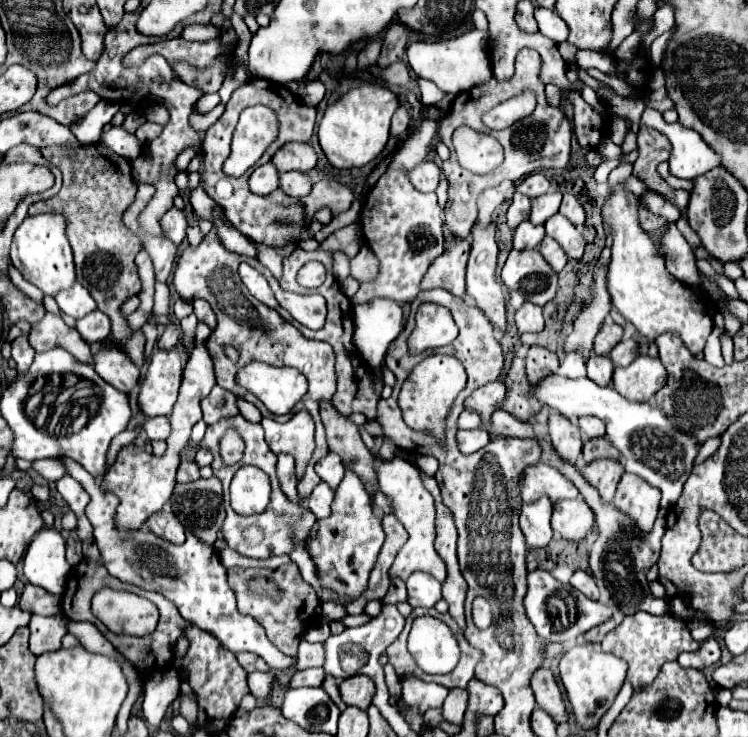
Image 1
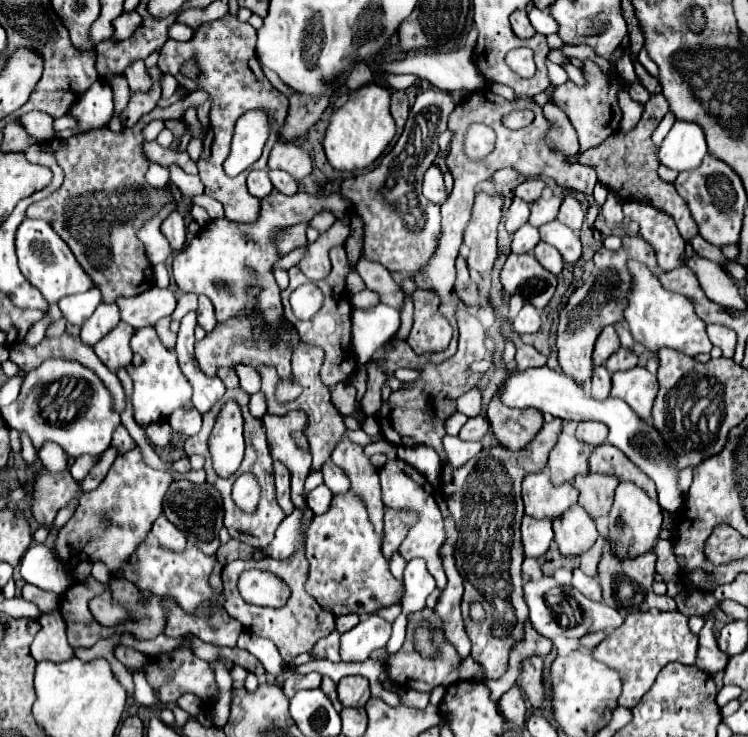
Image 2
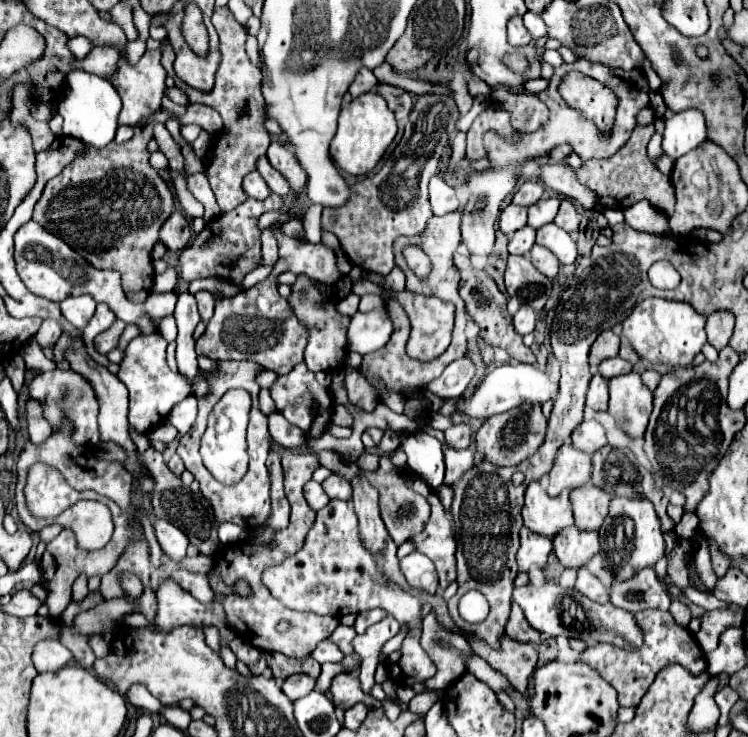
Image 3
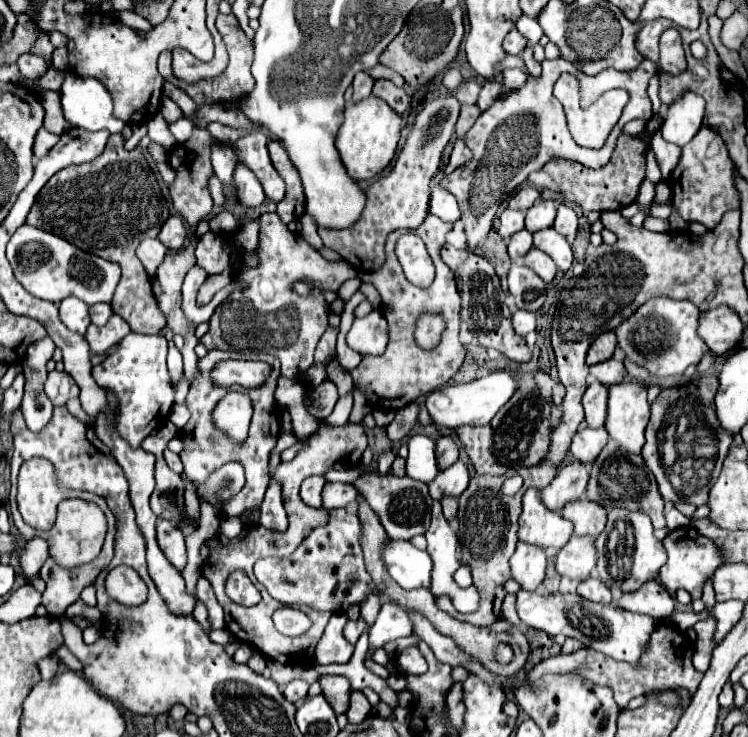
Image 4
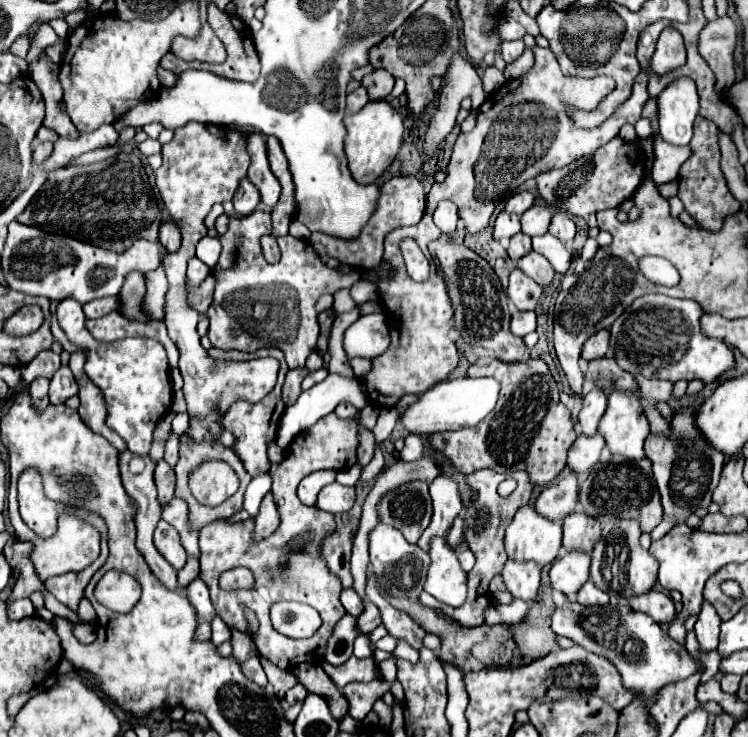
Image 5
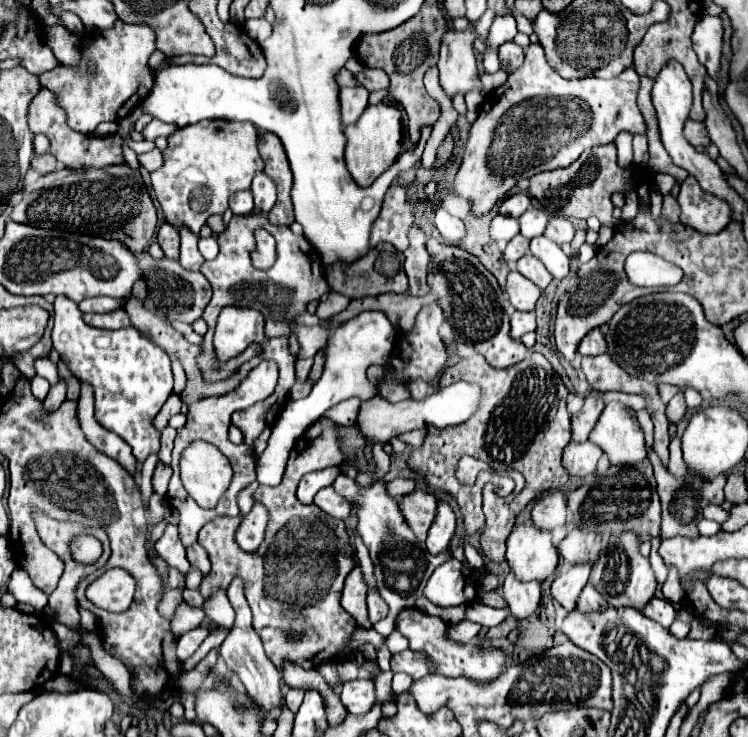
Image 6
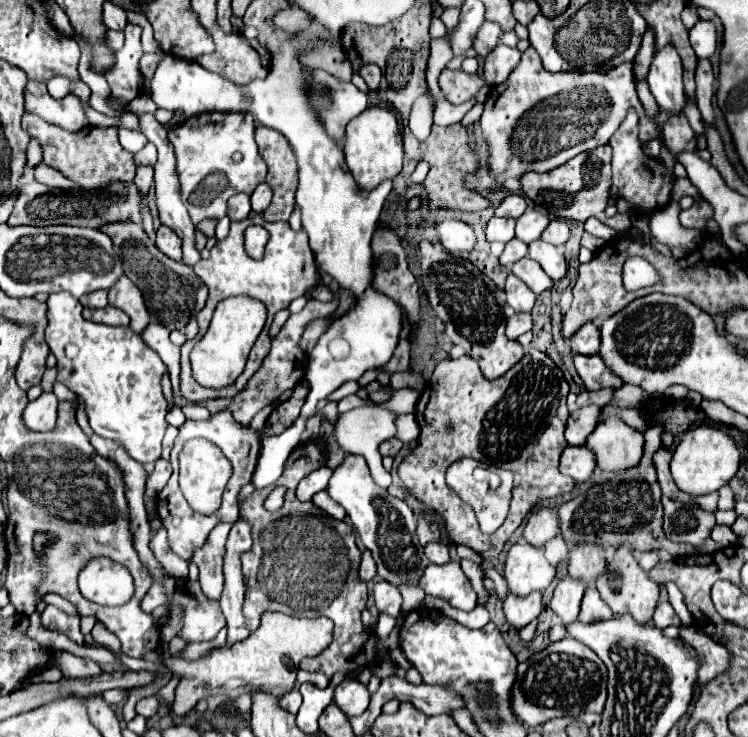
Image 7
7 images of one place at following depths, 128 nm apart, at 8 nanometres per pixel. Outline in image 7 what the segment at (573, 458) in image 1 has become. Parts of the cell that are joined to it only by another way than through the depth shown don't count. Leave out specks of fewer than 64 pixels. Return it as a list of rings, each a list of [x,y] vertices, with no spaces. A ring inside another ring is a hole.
[[[550,508],[534,510],[524,528],[524,538],[532,546],[544,546],[550,538],[558,534],[560,534],[560,528],[556,522],[556,510],[550,510]]]

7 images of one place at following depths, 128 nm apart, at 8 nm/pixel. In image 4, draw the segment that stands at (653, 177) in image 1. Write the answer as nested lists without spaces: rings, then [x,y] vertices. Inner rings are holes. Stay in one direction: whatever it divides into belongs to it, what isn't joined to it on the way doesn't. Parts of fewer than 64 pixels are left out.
[[[620,134],[616,140],[616,148],[612,152],[612,158],[606,166],[600,168],[588,168],[578,162],[570,160],[550,160],[546,164],[546,174],[556,182],[558,190],[562,194],[572,194],[574,202],[582,208],[584,214],[598,210],[620,210],[628,204],[632,204],[638,196],[638,188],[644,180],[644,170],[646,170],[646,154],[648,142],[644,136],[626,136]],[[598,184],[598,186],[596,186]]]

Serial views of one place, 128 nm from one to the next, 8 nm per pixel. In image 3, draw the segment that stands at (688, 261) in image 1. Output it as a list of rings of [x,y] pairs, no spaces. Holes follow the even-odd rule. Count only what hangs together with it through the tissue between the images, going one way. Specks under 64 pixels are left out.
[[[640,200],[632,208],[626,208],[624,216],[626,216],[626,222],[636,230],[644,230],[644,232],[650,232],[654,236],[658,236],[658,234],[670,236],[668,220],[664,216],[660,216],[648,200]],[[666,260],[662,262],[656,262],[650,270],[648,270],[648,276],[650,276],[650,282],[656,286],[656,288],[676,288],[680,284],[680,274],[674,270],[672,264],[668,264]]]

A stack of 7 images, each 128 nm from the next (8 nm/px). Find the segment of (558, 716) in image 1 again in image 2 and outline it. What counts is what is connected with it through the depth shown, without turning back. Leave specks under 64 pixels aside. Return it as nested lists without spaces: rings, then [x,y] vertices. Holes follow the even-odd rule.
[[[532,656],[532,658],[526,658],[522,662],[522,668],[520,668],[520,688],[522,692],[526,694],[526,698],[530,700],[530,704],[534,708],[538,708],[544,700],[544,686],[542,686],[542,658],[540,656]]]

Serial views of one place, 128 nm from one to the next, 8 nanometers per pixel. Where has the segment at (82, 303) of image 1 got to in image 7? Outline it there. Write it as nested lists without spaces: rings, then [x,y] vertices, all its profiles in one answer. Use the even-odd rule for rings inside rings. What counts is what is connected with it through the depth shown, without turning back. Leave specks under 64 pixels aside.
[[[70,292],[50,294],[46,304],[48,304],[46,342],[50,346],[50,352],[58,360],[56,380],[68,386],[72,392],[76,392],[84,400],[90,426],[98,436],[116,440],[140,464],[156,462],[160,458],[160,444],[168,428],[168,422],[166,422],[168,402],[160,388],[160,378],[166,366],[160,360],[160,356],[140,338],[140,334],[132,332],[126,326],[106,326],[106,324],[84,320],[82,304]]]

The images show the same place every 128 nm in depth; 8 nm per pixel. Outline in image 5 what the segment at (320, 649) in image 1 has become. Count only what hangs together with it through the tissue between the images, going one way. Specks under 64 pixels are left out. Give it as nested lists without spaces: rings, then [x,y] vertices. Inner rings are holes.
[[[368,602],[366,608],[364,608],[364,612],[358,616],[358,626],[360,626],[362,634],[370,634],[376,626],[380,626],[380,622],[382,622],[380,610],[372,602]]]

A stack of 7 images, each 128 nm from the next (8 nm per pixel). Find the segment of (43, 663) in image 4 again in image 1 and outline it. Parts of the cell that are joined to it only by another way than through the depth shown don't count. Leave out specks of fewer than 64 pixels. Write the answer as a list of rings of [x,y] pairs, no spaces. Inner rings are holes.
[[[64,614],[56,616],[32,616],[30,620],[30,651],[39,656],[44,652],[60,650],[62,648],[62,638],[68,632],[66,630],[68,618]]]

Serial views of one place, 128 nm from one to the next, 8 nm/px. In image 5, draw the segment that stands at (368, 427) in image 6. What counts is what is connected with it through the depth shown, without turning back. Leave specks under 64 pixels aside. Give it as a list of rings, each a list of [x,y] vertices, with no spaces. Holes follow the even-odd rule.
[[[456,378],[446,380],[424,392],[412,406],[408,406],[402,416],[400,424],[412,434],[434,434],[446,430],[460,430],[466,426],[476,426],[492,408],[496,406],[500,392],[500,384],[494,378]]]

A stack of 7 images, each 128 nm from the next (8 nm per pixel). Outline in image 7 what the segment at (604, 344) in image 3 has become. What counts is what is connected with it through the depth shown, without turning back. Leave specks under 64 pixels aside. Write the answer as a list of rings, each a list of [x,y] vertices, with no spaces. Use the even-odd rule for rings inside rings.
[[[586,322],[580,326],[570,338],[572,350],[576,354],[598,354],[600,350],[600,330],[594,322]]]

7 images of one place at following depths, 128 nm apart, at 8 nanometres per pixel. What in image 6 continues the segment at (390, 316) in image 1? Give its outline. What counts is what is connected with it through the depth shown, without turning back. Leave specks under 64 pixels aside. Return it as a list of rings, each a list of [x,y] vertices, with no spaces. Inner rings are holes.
[[[368,310],[358,314],[356,318],[348,320],[346,324],[338,326],[332,336],[328,338],[328,344],[324,346],[324,370],[320,380],[312,386],[312,392],[296,402],[290,402],[286,410],[280,414],[280,418],[272,424],[272,436],[268,438],[266,450],[256,458],[256,480],[258,484],[280,484],[288,454],[294,446],[294,442],[334,404],[358,396],[360,400],[368,400],[374,397],[376,387],[368,382],[366,368],[372,364],[384,366],[390,360],[390,354],[396,344],[396,332],[390,324],[388,316],[380,310]]]

